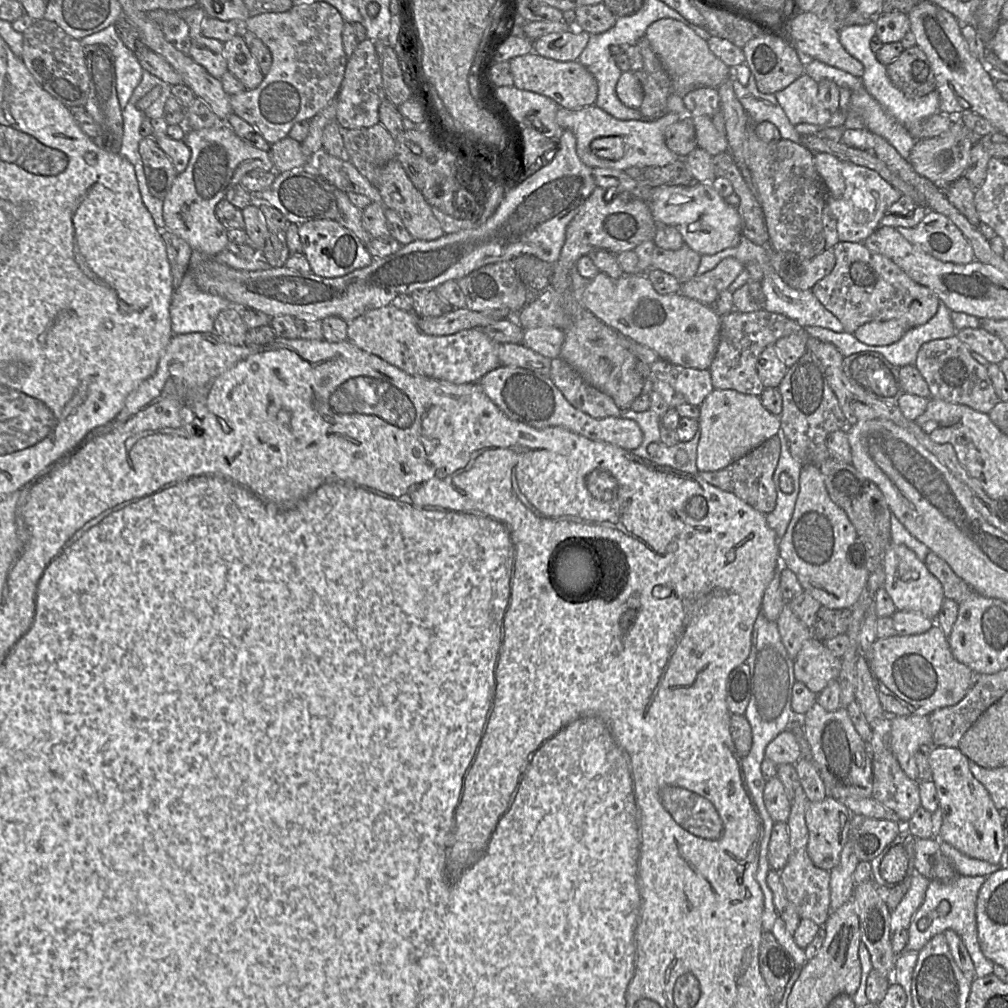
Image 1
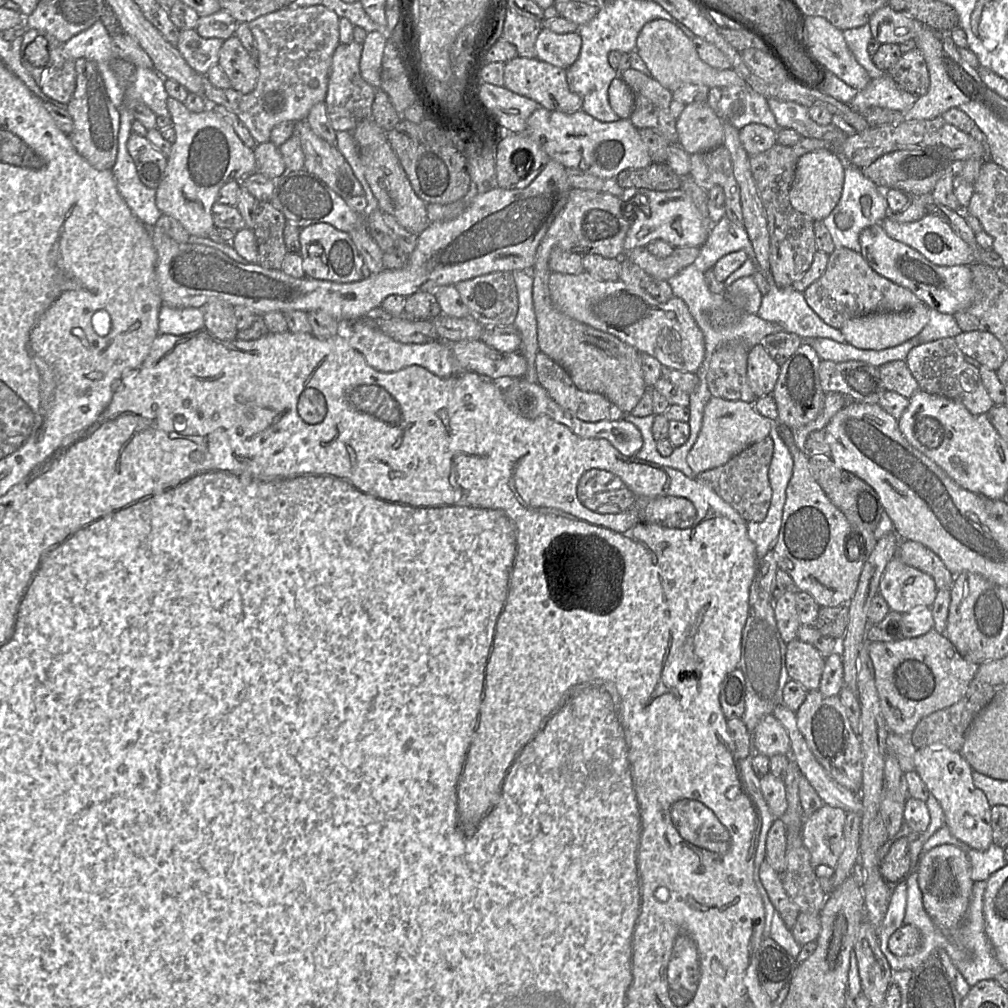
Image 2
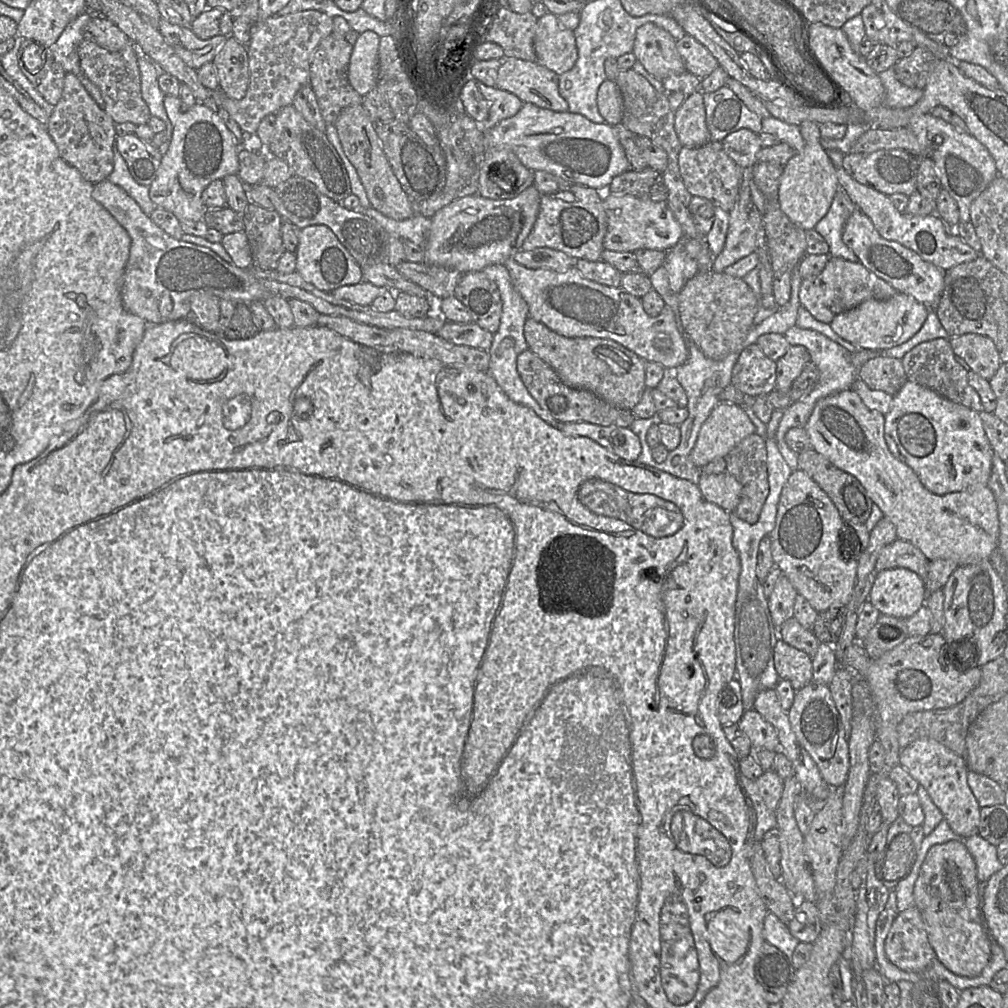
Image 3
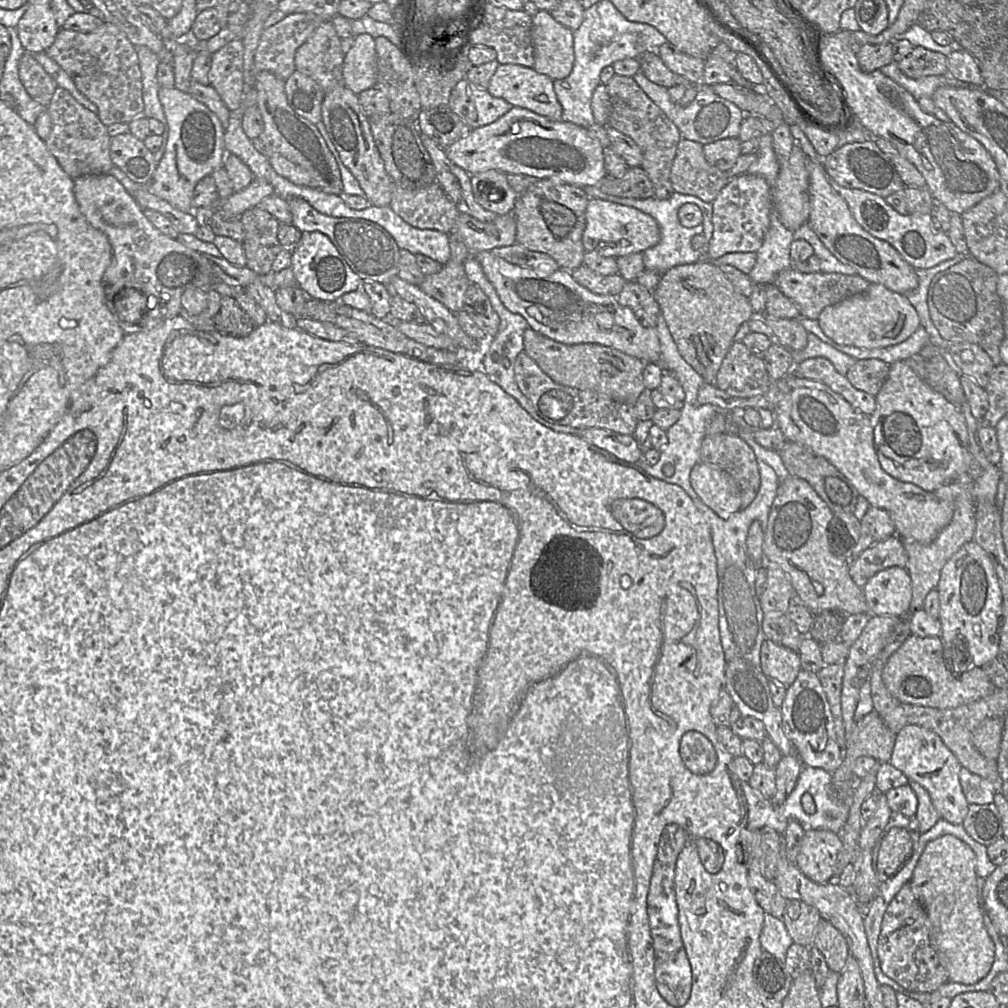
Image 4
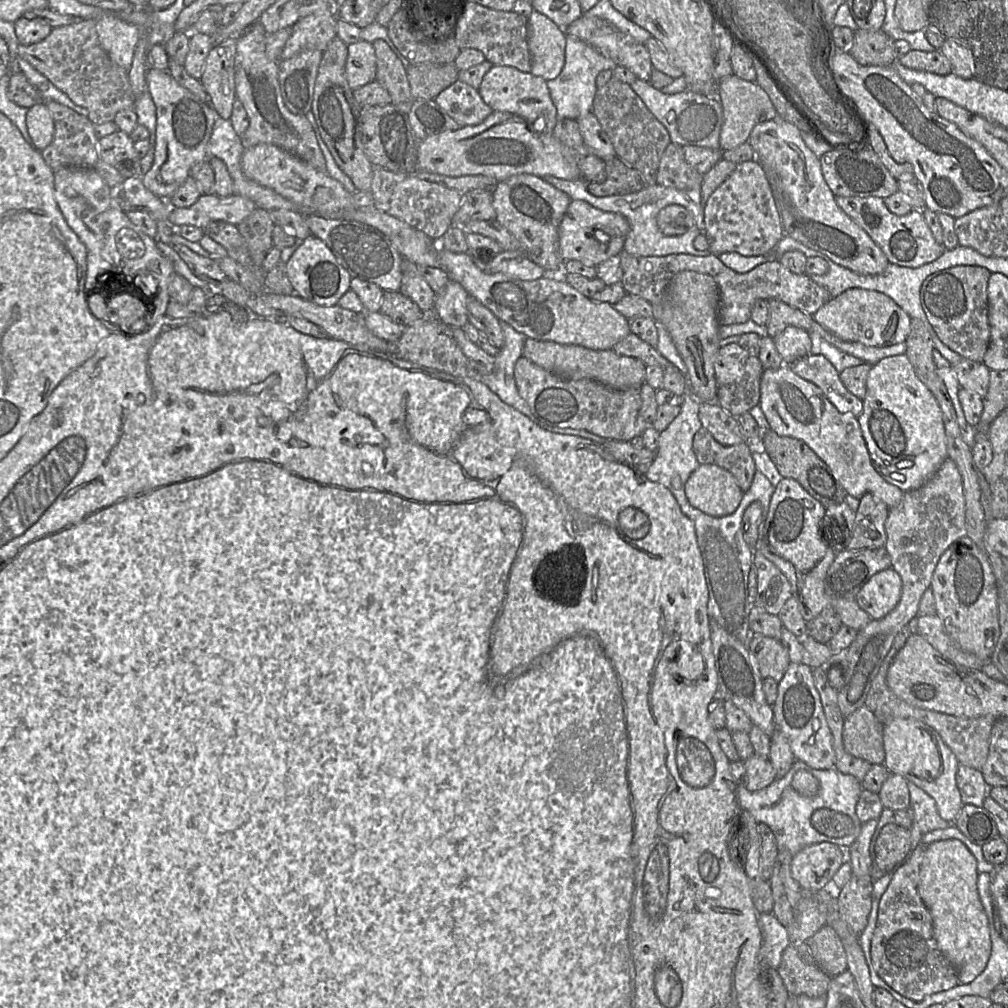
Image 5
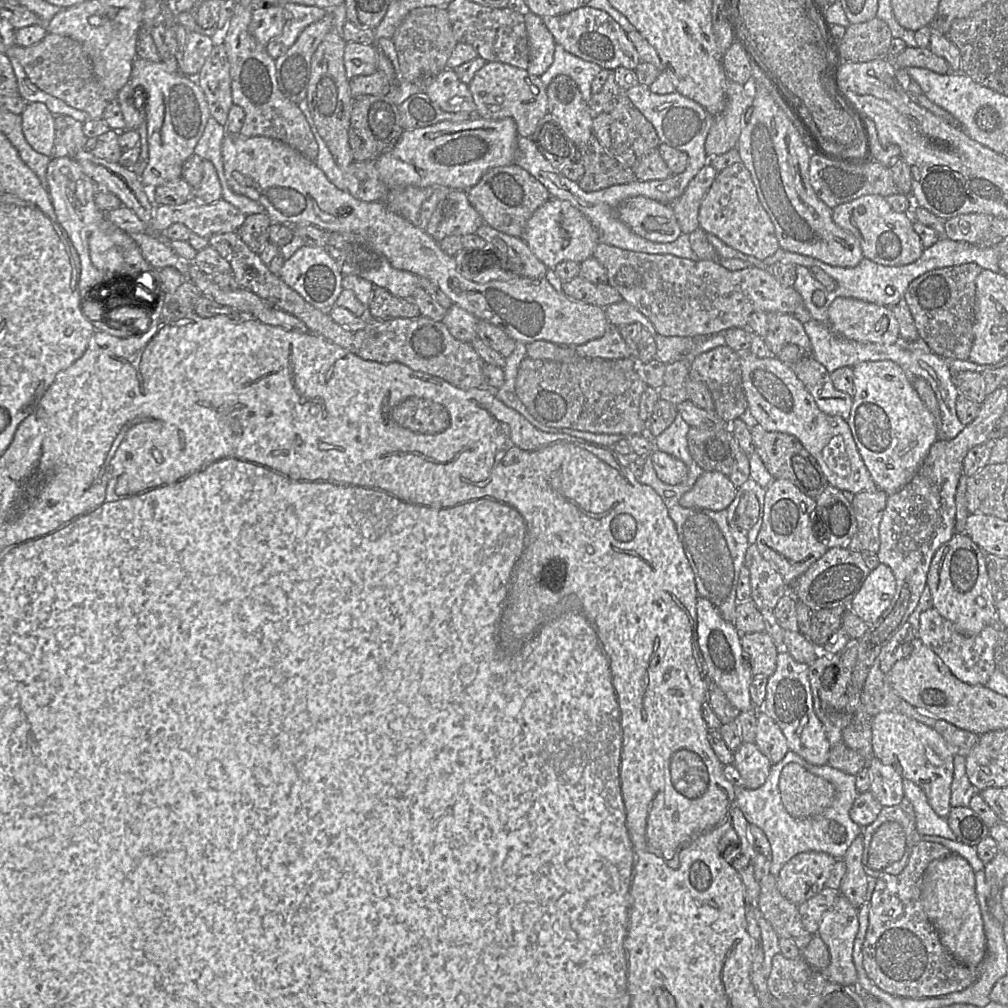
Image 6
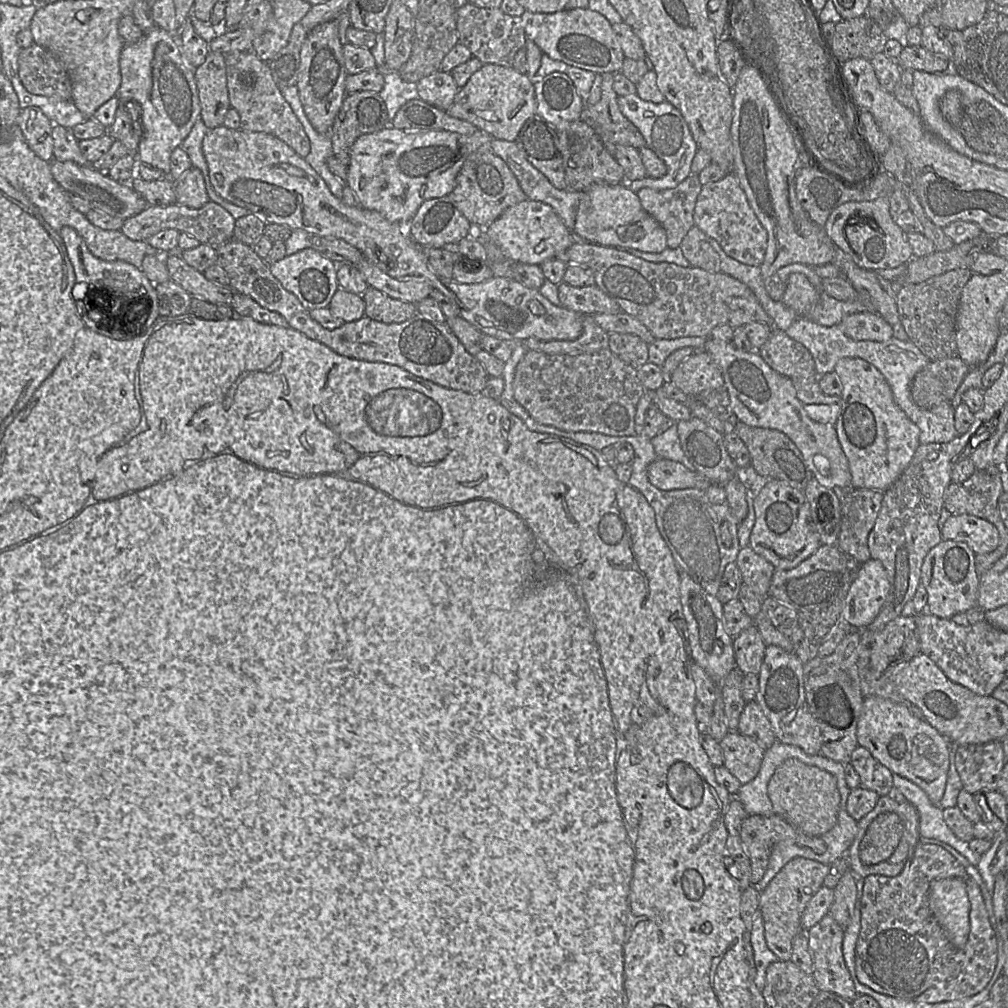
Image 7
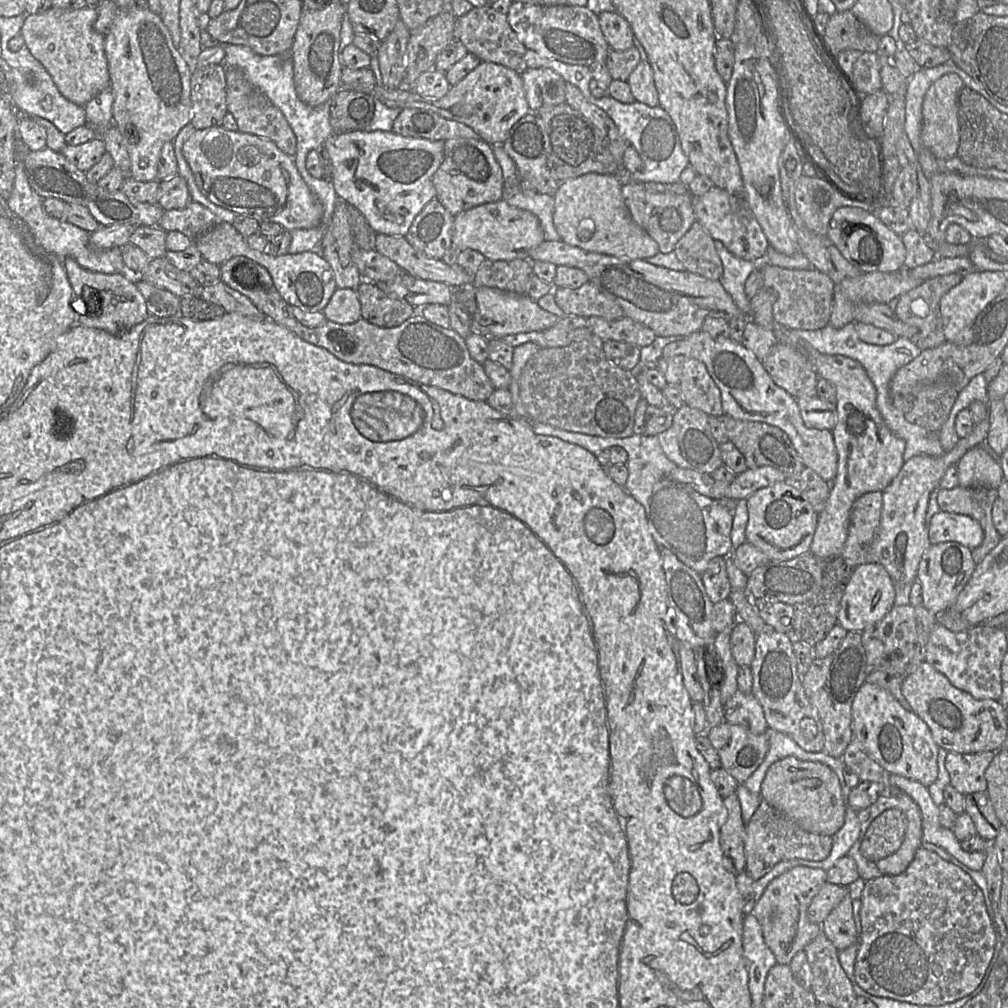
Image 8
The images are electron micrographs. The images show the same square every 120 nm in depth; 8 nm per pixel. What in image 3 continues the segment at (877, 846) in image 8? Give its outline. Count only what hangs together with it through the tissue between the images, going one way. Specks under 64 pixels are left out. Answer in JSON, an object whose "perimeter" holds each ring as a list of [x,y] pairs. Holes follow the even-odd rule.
{"perimeter":[[[898,834],[885,848],[882,866],[882,880],[889,889],[894,889],[897,882],[909,874],[914,862],[914,846],[910,835]]]}

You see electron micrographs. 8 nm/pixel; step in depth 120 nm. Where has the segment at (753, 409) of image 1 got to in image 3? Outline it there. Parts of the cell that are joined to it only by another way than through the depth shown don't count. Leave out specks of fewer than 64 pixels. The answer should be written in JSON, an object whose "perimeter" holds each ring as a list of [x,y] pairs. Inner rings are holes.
{"perimeter":[[[717,404],[702,425],[689,459],[702,468],[727,455],[740,441],[755,434],[756,427],[743,408],[735,404]]]}

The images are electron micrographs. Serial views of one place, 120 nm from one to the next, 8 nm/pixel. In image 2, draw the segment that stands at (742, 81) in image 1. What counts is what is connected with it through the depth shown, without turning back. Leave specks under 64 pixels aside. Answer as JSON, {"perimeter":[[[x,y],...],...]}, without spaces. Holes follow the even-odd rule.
{"perimeter":[[[747,84],[721,88],[721,99],[715,113],[722,124],[730,123],[738,130],[750,123],[763,124],[775,132],[780,129],[768,99]]]}

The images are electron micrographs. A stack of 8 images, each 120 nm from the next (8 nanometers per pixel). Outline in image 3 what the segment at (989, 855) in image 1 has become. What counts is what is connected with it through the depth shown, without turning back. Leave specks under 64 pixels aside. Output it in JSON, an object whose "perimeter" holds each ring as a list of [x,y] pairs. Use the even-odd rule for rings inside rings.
{"perimeter":[[[919,739],[901,749],[898,764],[906,769],[908,773],[927,791],[929,797],[939,808],[944,820],[947,821],[953,832],[963,837],[977,834],[981,807],[967,783],[967,773],[969,768],[964,757],[959,756],[954,751],[933,739]]]}

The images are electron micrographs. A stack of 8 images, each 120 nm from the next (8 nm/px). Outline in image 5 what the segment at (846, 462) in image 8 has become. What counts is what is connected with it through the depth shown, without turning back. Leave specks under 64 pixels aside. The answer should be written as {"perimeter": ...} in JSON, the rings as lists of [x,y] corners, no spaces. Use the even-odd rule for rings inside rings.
{"perimeter":[[[906,354],[888,356],[872,365],[858,421],[875,469],[904,492],[923,486],[948,458],[941,408],[919,380]]]}

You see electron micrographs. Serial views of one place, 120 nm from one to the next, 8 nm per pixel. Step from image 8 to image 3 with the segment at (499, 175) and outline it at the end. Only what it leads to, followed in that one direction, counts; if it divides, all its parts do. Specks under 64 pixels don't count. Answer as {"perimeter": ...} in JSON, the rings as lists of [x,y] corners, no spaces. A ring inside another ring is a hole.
{"perimeter":[[[571,185],[566,191],[541,196],[536,221],[524,240],[521,250],[548,247],[561,251],[574,260],[599,261],[607,218],[603,207],[603,193],[594,188]]]}

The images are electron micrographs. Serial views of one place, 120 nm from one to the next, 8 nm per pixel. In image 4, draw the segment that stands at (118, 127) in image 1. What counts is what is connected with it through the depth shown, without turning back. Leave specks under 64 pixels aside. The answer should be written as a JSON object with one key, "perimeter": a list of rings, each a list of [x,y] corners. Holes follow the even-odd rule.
{"perimeter":[[[57,87],[47,111],[51,118],[51,131],[45,140],[48,151],[56,158],[65,173],[72,179],[85,175],[107,174],[112,169],[110,157],[111,137],[96,113],[81,105],[64,88]]]}

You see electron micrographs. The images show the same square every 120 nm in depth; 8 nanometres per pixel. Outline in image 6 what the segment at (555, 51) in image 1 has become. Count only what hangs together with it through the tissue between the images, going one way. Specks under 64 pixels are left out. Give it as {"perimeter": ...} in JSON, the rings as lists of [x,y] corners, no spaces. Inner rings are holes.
{"perimeter":[[[532,12],[525,16],[529,47],[528,73],[540,77],[552,64],[556,42],[540,16]]]}

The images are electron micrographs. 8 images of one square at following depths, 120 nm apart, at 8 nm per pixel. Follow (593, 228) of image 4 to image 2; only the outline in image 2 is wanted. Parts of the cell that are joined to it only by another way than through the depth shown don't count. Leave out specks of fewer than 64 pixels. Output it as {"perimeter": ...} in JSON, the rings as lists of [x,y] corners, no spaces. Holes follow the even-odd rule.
{"perimeter":[[[645,188],[624,189],[619,197],[622,212],[630,226],[626,233],[623,248],[629,252],[638,247],[646,247],[654,240],[663,240],[674,248],[703,246],[713,227],[709,216],[703,217],[690,196],[681,189],[655,191]]]}

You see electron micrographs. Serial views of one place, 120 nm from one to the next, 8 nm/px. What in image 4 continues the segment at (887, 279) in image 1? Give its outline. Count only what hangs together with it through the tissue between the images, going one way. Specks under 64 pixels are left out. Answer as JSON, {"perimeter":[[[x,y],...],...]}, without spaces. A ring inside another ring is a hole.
{"perimeter":[[[790,267],[780,272],[773,284],[796,304],[801,316],[818,320],[824,308],[837,304],[853,295],[865,292],[871,283],[858,274],[846,275],[840,273],[823,273],[821,271],[803,274]]]}

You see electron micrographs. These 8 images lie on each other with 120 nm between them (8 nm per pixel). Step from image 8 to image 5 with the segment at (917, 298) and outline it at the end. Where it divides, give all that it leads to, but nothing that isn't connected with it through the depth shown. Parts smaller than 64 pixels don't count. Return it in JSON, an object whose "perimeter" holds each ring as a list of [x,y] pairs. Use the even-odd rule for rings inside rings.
{"perimeter":[[[959,265],[929,275],[920,290],[920,302],[938,338],[963,358],[982,362],[990,342],[987,287],[991,272],[984,267]]]}

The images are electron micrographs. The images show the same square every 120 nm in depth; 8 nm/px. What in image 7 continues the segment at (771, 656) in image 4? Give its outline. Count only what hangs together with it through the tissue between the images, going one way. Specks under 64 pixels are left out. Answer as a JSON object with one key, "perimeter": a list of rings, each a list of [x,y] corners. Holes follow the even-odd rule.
{"perimeter":[[[754,624],[733,637],[736,665],[742,673],[759,673],[766,647],[767,645]]]}

